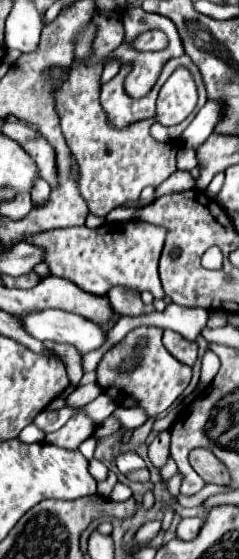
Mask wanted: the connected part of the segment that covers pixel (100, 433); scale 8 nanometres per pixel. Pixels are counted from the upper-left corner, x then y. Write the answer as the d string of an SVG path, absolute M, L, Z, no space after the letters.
M110 416L95 429L94 436L96 438L102 438L105 436L113 435L120 429L121 426L118 421L114 417Z

